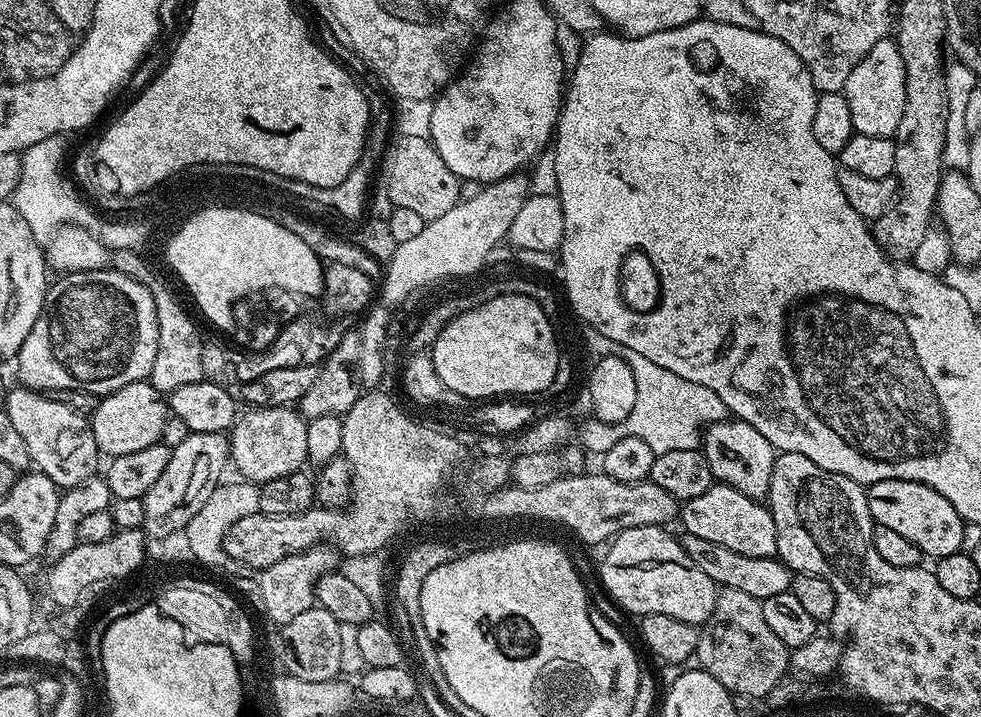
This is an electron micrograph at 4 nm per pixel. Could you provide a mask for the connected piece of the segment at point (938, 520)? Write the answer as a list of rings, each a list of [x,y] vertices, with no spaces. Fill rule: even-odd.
[[[883,480],[867,485],[870,514],[876,524],[903,534],[925,557],[939,558],[961,551],[964,545],[964,519],[930,486],[922,482],[906,482],[905,480]]]

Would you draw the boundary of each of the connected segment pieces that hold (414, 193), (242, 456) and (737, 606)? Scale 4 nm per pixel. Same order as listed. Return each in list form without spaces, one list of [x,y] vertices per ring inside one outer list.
[[[397,135],[389,143],[384,153],[382,172],[385,174],[410,174],[408,202],[410,202],[410,206],[414,206],[411,211],[417,212],[426,222],[442,217],[442,214],[446,214],[462,199],[461,181],[450,170],[450,166],[446,166],[446,162],[442,162],[438,150],[429,138],[410,138]]]
[[[295,407],[257,408],[237,419],[230,432],[234,468],[245,481],[262,486],[274,478],[286,478],[286,474],[301,471],[308,464],[306,430],[308,421]]]
[[[720,588],[716,593],[714,610],[700,628],[700,641],[696,647],[695,659],[700,660],[699,667],[703,671],[718,678],[718,682],[722,682],[722,686],[726,686],[729,693],[737,697],[764,698],[775,684],[785,678],[790,668],[790,650],[782,642],[782,638],[778,638],[774,635],[774,630],[770,630],[770,625],[766,623],[766,617],[762,614],[760,601],[750,598],[750,594],[745,594],[743,590],[730,590],[729,588]]]

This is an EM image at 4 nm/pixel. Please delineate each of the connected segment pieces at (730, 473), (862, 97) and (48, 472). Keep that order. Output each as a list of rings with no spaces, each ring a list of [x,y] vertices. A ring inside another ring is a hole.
[[[729,418],[723,424],[709,427],[702,436],[702,451],[712,471],[713,481],[728,484],[746,498],[763,501],[770,490],[770,474],[774,474],[777,449],[754,426],[745,420]]]
[[[885,38],[873,46],[870,54],[850,70],[843,93],[846,106],[850,106],[853,133],[870,134],[870,138],[895,137],[902,110],[906,110],[906,70],[895,39]]]
[[[16,386],[8,393],[6,411],[26,442],[31,463],[43,476],[50,478],[57,488],[77,488],[97,475],[96,463],[102,460],[102,453],[94,442],[94,430],[89,417],[66,406],[62,398],[36,392],[33,388]]]

